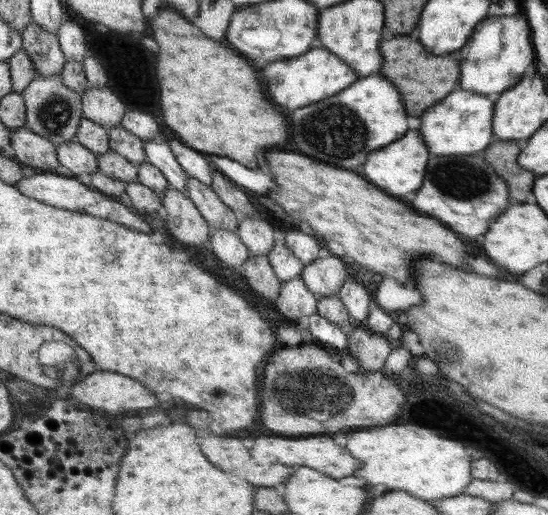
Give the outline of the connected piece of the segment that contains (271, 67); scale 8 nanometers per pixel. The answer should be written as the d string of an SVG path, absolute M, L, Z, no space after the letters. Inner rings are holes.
M314 47L304 55L289 59L289 61L275 61L261 69L261 81L265 81L265 91L269 101L281 105L283 109L299 109L309 103L321 101L331 97L349 85L355 84L359 74L351 69L340 57L333 55L328 49Z

